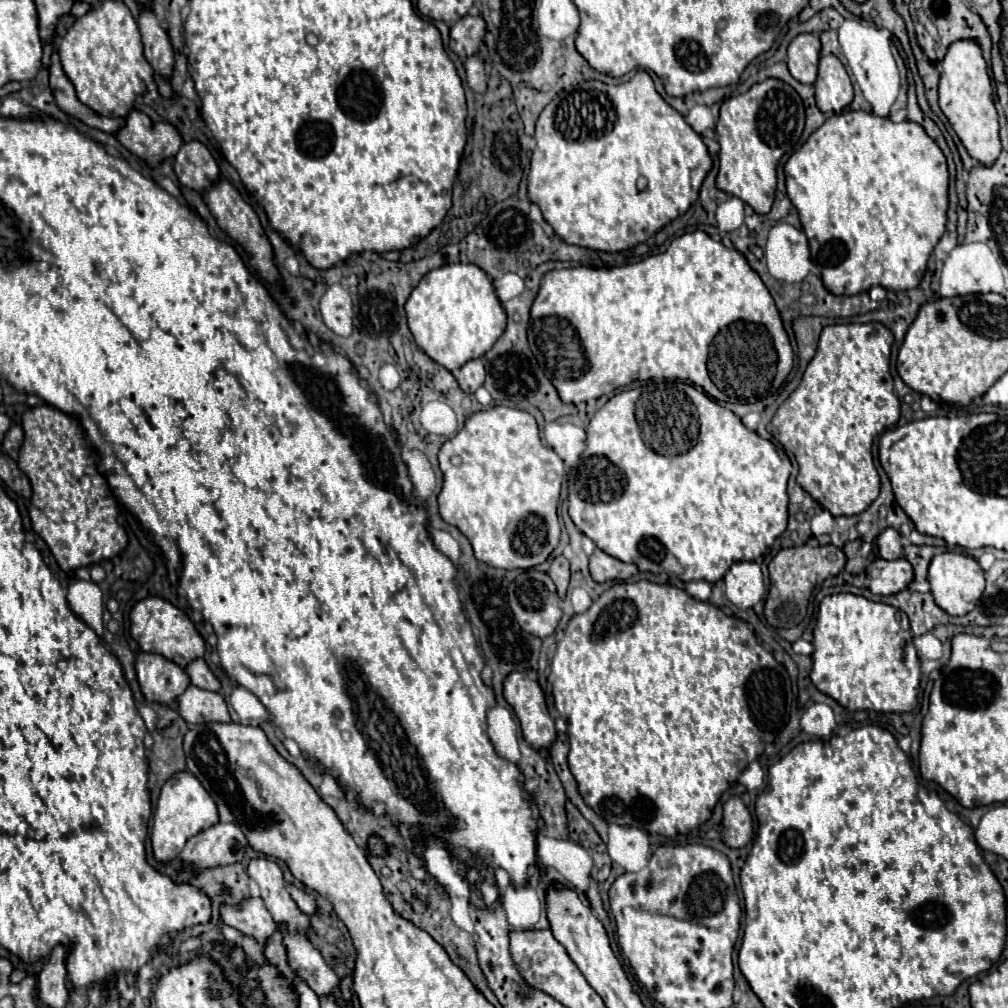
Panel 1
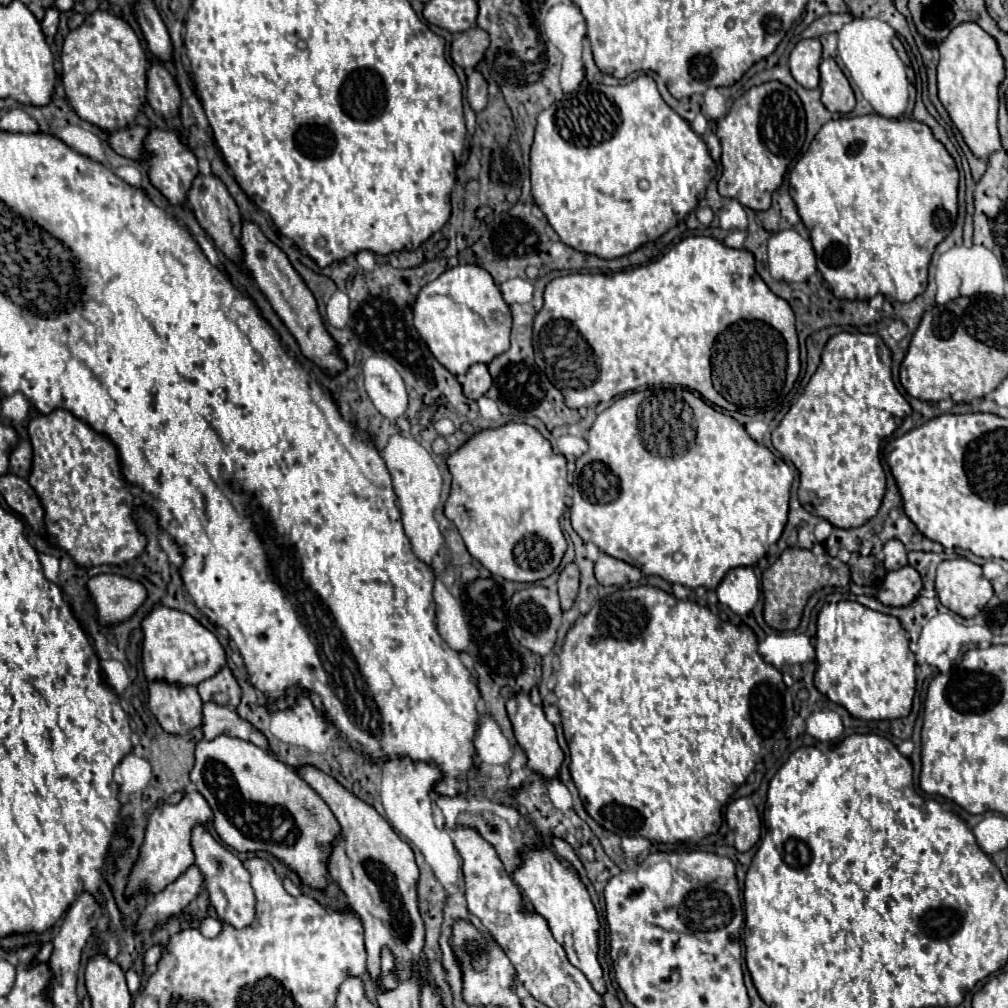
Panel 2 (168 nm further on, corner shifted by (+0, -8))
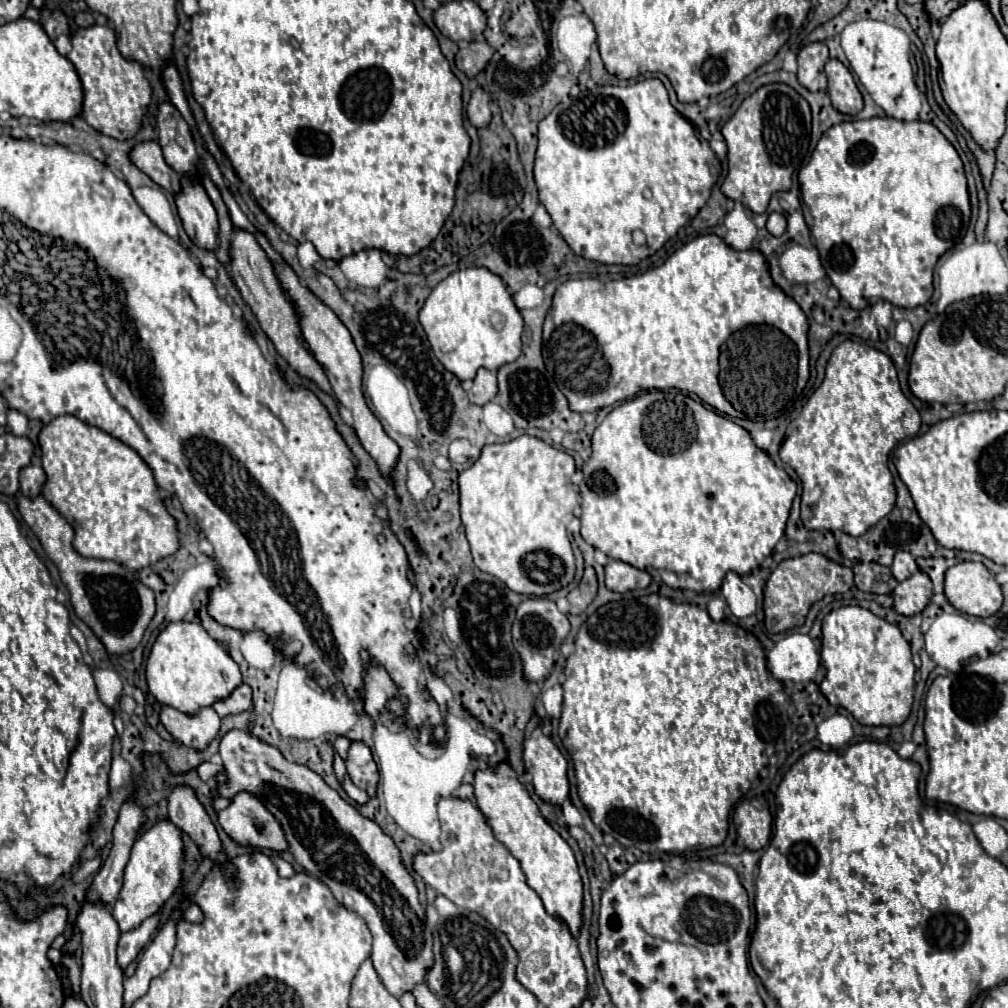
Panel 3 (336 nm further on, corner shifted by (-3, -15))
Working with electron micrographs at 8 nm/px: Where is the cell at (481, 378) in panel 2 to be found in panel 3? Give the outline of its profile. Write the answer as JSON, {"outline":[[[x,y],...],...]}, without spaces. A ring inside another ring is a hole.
{"outline":[[[480,369],[474,377],[474,383],[468,391],[468,397],[474,405],[486,405],[488,401],[494,399],[494,395],[498,393],[498,385],[496,385],[496,373],[488,371],[488,369]]]}

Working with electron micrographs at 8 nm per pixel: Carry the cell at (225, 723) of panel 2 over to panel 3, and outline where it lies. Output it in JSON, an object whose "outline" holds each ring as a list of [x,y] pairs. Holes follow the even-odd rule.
{"outline":[[[230,729],[222,737],[218,753],[228,773],[228,785],[220,791],[220,795],[232,797],[238,791],[250,791],[252,795],[256,795],[268,807],[268,811],[272,811],[274,817],[280,821],[282,829],[286,831],[286,839],[290,843],[290,853],[296,857],[296,861],[310,875],[322,879],[322,883],[330,887],[334,897],[346,909],[356,911],[368,923],[374,939],[372,963],[386,991],[390,991],[390,995],[400,999],[404,993],[414,991],[416,985],[426,983],[426,971],[430,969],[430,963],[434,963],[432,933],[426,927],[426,913],[418,899],[416,881],[410,869],[404,865],[400,849],[396,847],[394,839],[386,835],[376,821],[364,817],[354,805],[344,801],[338,795],[338,791],[334,791],[318,773],[310,771],[304,765],[286,761],[276,747],[262,743],[250,731]]]}

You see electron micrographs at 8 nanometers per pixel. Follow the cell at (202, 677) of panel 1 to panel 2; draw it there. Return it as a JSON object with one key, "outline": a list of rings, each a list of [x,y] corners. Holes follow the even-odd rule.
{"outline":[[[223,668],[217,676],[201,682],[197,688],[203,702],[215,702],[231,710],[235,710],[241,702],[241,686],[229,668]]]}

